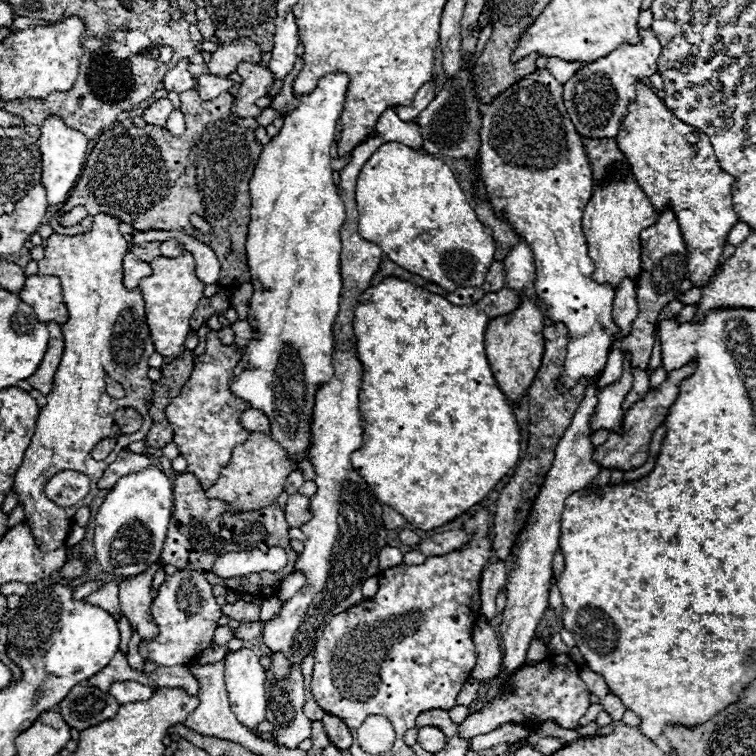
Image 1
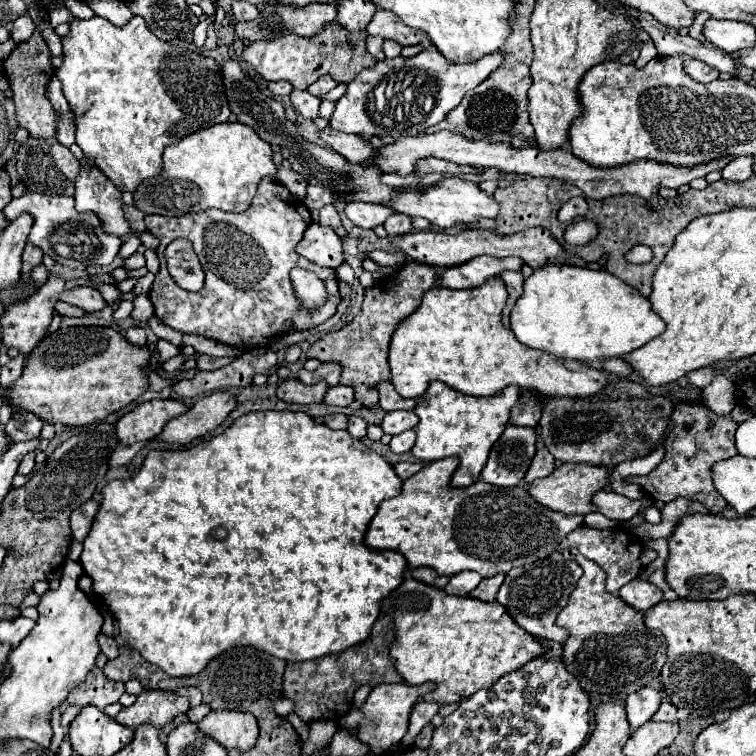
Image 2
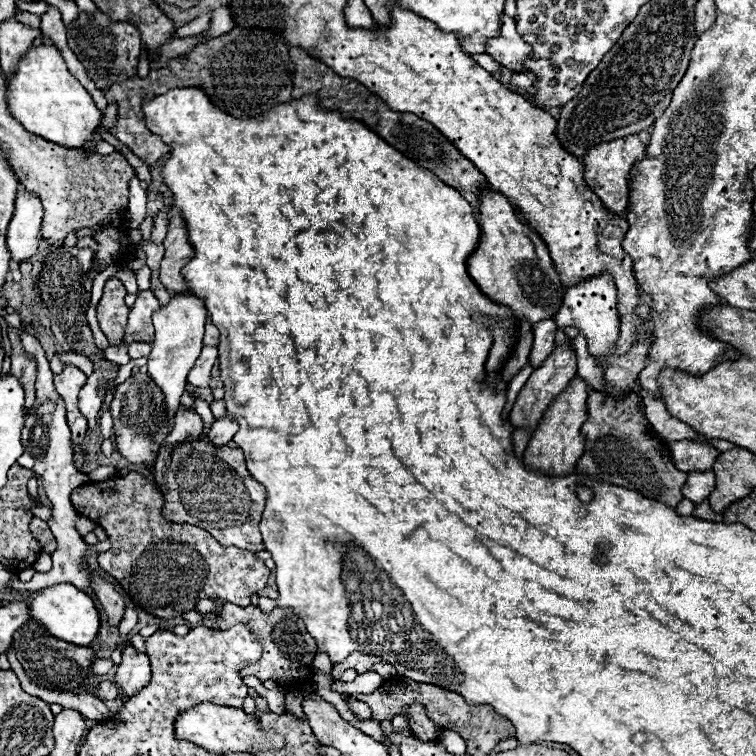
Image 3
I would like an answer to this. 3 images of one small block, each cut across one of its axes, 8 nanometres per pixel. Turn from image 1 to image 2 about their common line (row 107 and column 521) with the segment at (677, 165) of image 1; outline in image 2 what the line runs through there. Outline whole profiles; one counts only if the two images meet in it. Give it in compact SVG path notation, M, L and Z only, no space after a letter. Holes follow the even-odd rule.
M404 578L402 584L382 600L382 614L390 614L394 620L396 640L390 646L390 658L398 674L408 684L434 682L436 688L424 694L424 700L438 704L460 702L546 652L546 646L534 636L528 636L528 632L524 632L498 602L482 602L472 596L448 596L442 588L418 582L414 578Z

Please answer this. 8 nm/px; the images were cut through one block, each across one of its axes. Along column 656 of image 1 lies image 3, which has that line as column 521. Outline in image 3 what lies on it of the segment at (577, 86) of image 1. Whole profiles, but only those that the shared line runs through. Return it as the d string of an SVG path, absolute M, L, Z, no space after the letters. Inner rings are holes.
M500 14L500 32L492 40L488 40L486 54L494 60L500 60L500 64L510 68L512 72L522 72L522 60L528 58L530 52L532 48L516 32L514 20L506 14Z

